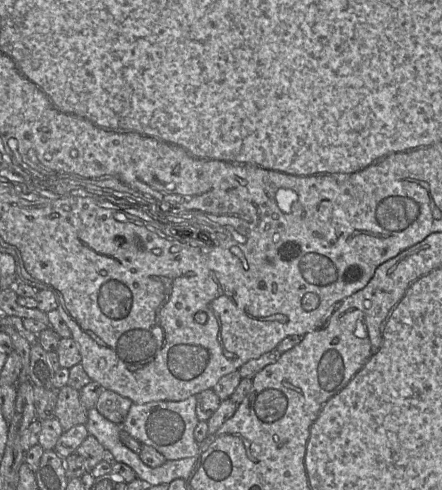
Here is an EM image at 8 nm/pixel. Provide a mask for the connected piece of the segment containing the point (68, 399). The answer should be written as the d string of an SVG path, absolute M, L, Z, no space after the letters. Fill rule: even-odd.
M69 385L57 390L55 418L59 420L64 432L76 425L85 425L87 412L80 401L79 391Z

